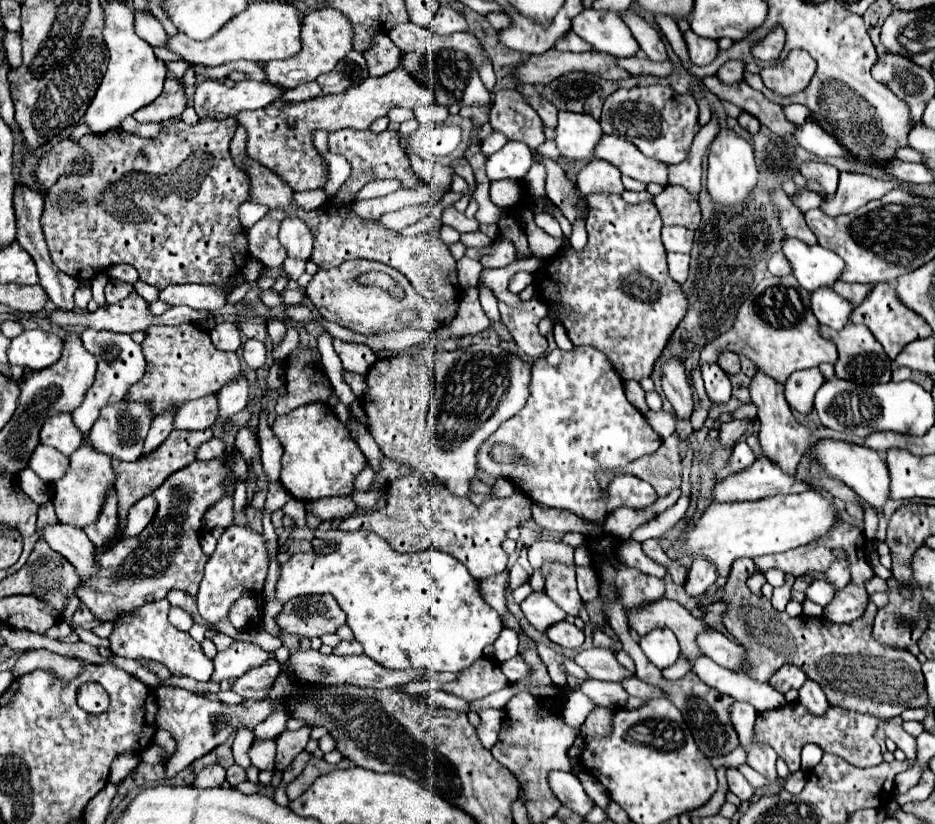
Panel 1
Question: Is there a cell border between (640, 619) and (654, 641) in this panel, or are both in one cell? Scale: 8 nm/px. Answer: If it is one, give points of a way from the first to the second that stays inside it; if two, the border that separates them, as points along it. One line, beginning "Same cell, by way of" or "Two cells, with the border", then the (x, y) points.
Two cells, with the border (641, 637), (646, 636), (647, 634), (649, 634), (649, 632), (652, 632), (656, 629), (673, 631), (680, 646), (681, 656)

